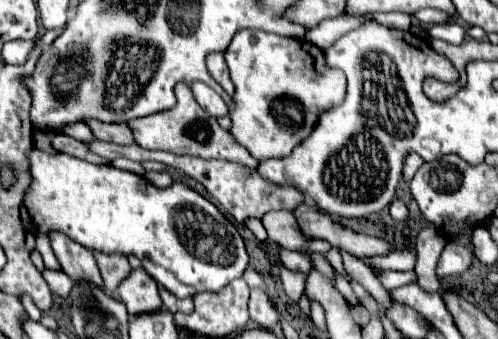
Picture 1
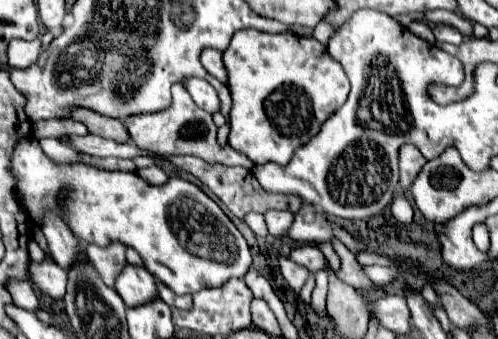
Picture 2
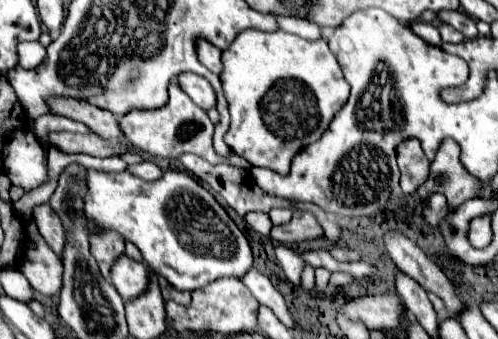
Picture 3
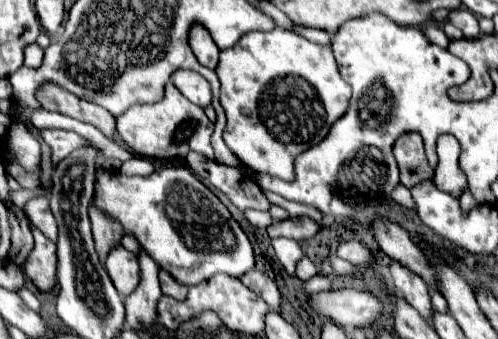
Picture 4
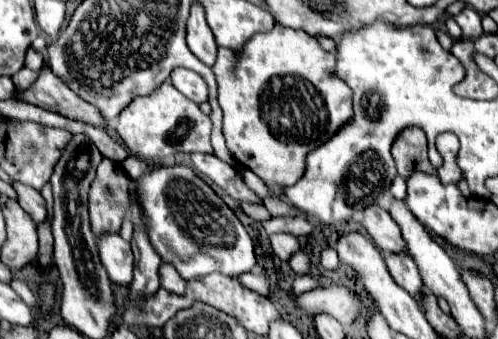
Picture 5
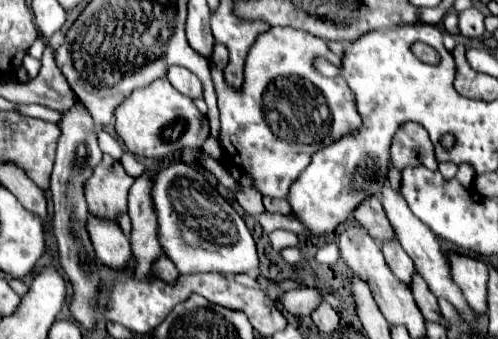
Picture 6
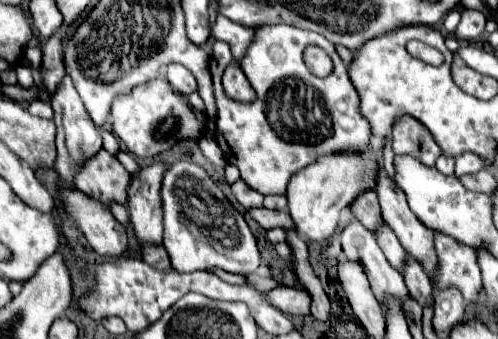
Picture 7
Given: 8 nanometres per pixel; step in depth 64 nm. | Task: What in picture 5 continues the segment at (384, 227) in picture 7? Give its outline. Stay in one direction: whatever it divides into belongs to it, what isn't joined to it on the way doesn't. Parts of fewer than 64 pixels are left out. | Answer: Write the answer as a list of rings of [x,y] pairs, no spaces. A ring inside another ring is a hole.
[[[388,254],[386,266],[388,266],[388,272],[392,274],[392,278],[418,300],[424,284],[420,280],[420,274],[416,272],[414,260],[406,254]]]

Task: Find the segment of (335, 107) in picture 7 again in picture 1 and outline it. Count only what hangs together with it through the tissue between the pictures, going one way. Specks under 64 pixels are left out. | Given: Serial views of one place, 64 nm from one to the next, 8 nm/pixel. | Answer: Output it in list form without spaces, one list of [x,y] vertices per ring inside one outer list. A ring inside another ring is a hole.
[[[240,30],[224,52],[224,58],[234,82],[230,134],[256,160],[290,156],[312,134],[320,114],[338,106],[346,96],[344,72],[330,68],[324,60],[324,50],[306,40],[262,30]]]

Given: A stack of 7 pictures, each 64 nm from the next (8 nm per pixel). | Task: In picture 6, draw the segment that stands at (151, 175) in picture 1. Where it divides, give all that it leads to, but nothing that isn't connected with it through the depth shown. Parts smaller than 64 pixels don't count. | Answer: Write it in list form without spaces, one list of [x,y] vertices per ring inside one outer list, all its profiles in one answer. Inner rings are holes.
[[[124,154],[122,158],[120,158],[120,162],[122,162],[122,166],[124,166],[124,170],[130,174],[130,176],[140,176],[142,172],[144,172],[144,164],[140,164],[132,154]]]

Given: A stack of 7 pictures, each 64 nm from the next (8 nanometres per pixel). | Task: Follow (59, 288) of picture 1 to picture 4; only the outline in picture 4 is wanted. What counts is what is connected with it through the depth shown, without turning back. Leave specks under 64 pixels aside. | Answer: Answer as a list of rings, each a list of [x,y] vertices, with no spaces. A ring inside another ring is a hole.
[[[32,226],[32,230],[36,246],[24,262],[24,272],[40,290],[52,290],[56,284],[56,244],[36,226]]]

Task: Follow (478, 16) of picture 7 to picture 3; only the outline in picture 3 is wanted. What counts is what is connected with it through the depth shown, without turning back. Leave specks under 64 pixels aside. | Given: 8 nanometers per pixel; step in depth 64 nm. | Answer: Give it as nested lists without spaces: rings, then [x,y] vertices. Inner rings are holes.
[[[442,10],[440,12],[440,20],[454,26],[456,30],[460,30],[464,34],[464,38],[476,38],[478,36],[478,30],[476,30],[476,22],[462,10]]]

